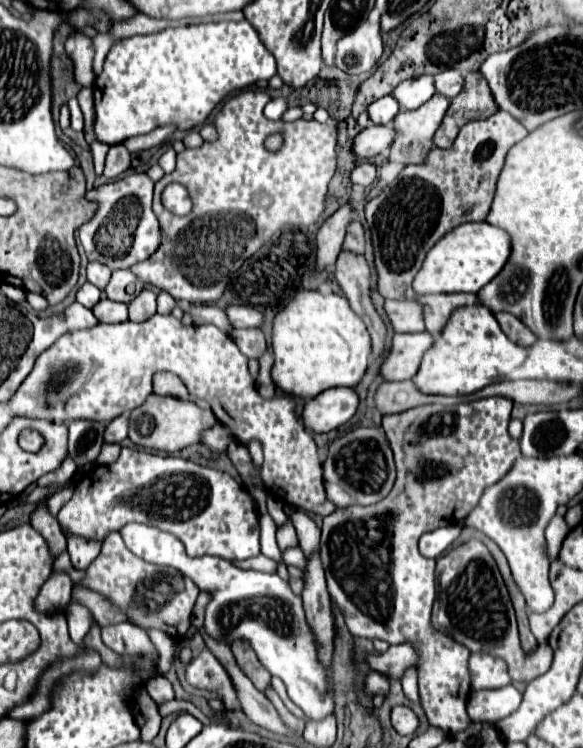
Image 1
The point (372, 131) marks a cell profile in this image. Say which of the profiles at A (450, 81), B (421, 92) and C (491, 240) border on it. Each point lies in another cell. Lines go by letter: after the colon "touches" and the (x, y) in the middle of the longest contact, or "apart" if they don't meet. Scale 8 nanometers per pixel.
A: apart
B: apart
C: apart

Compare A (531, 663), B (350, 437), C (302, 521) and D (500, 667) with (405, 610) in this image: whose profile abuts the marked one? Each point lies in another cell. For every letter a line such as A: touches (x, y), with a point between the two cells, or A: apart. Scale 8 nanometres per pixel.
A: touches (455, 639)
B: touches (394, 481)
C: touches (320, 540)
D: touches (468, 672)

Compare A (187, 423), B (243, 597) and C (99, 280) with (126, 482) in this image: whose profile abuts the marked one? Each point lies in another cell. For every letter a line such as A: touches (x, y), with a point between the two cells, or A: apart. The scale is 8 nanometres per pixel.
A: touches (153, 451)
B: touches (178, 540)
C: apart

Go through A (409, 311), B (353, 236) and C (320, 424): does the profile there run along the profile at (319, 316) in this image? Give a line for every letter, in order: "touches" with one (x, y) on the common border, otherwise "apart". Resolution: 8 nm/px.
A: apart
B: apart
C: touches (329, 388)

